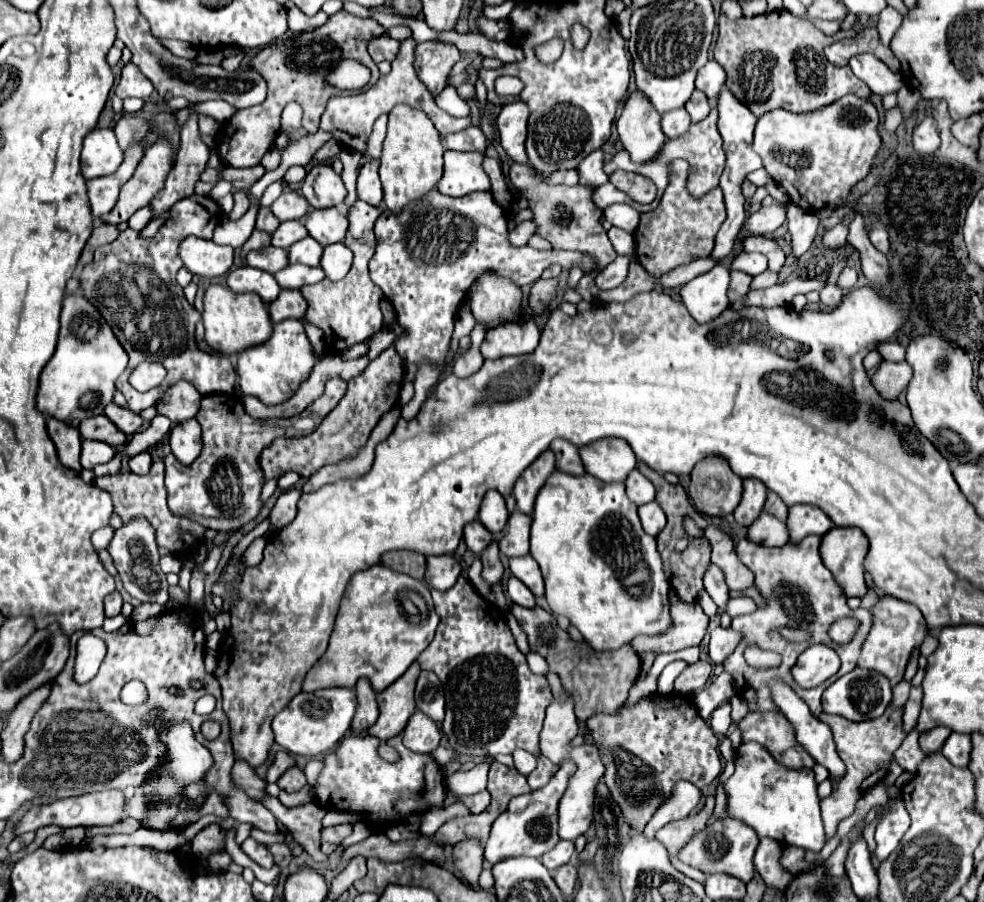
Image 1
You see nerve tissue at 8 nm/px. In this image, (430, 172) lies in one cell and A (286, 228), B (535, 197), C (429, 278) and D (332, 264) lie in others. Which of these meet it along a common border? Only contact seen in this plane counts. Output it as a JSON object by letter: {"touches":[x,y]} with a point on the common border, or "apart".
{"A":"apart","B":"apart","C":{"touches":[407,204]},"D":"apart"}

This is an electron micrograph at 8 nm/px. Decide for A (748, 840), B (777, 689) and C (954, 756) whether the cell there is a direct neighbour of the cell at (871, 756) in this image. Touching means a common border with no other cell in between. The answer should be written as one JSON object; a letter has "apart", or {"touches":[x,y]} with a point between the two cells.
{"A":"apart","B":{"touches":[835,749]},"C":"apart"}

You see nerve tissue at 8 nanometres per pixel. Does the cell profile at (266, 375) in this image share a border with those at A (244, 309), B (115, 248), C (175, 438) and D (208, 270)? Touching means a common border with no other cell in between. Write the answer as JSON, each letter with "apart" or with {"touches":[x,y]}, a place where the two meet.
{"A":{"touches":[258,344]},"B":{"touches":[235,380]},"C":"apart","D":"apart"}

